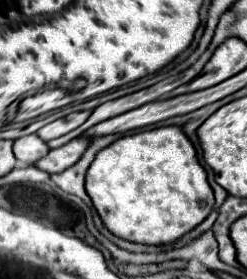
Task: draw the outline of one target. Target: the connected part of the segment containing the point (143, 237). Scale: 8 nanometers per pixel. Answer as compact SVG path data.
M179 126L129 134L103 148L89 166L85 190L111 234L147 246L177 242L199 226L215 204L207 172Z

